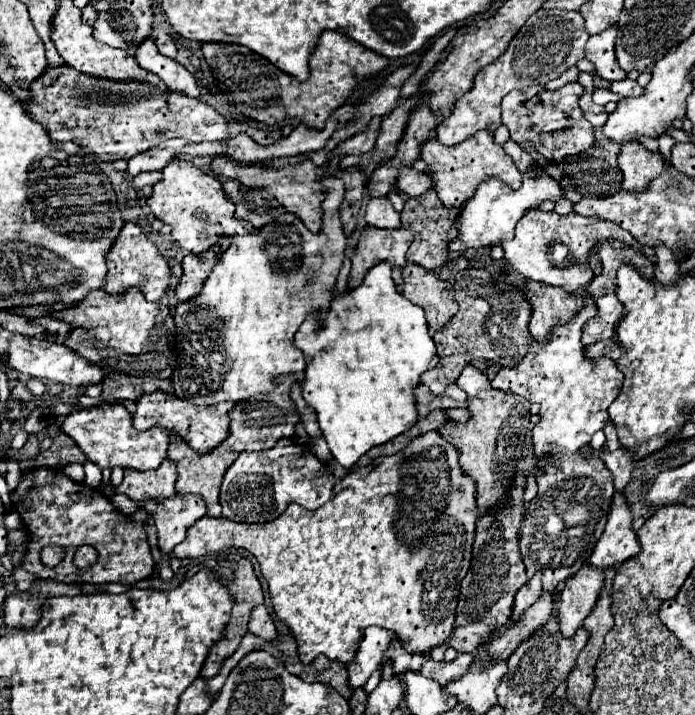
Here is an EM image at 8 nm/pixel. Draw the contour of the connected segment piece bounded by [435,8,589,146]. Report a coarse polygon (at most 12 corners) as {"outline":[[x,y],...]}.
{"outline":[[537,10],[437,126],[455,146],[501,126],[507,92],[585,56],[579,12]]}

